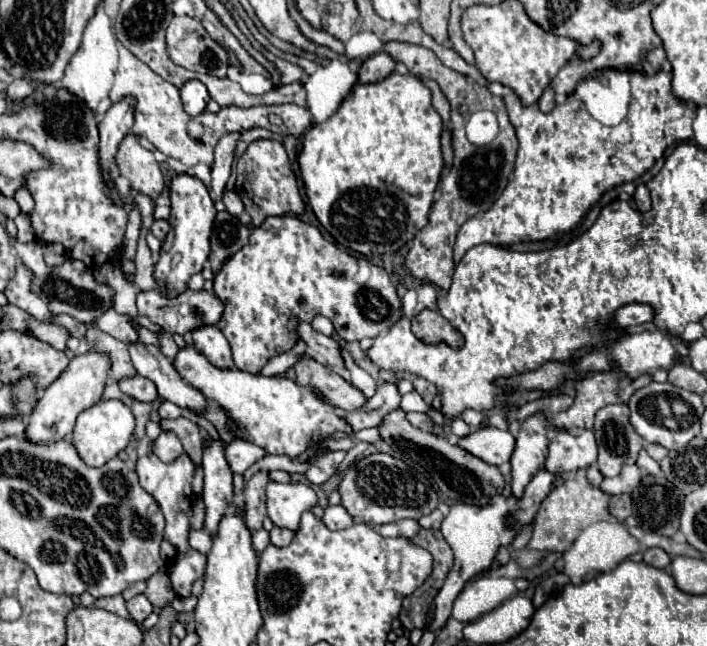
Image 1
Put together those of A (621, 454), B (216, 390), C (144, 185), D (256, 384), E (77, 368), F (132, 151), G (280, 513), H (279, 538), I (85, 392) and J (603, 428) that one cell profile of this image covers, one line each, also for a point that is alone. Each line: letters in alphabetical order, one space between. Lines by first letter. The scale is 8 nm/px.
A J
B D
C F
E I
G
H

